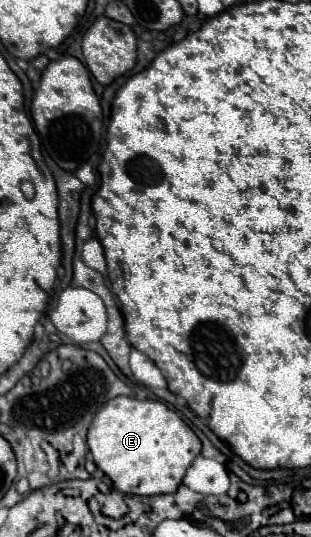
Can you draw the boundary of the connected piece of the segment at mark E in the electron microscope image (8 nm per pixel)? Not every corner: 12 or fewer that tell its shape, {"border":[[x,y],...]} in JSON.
{"border":[[120,395],[88,429],[126,495],[176,493],[202,443],[162,401]]}

